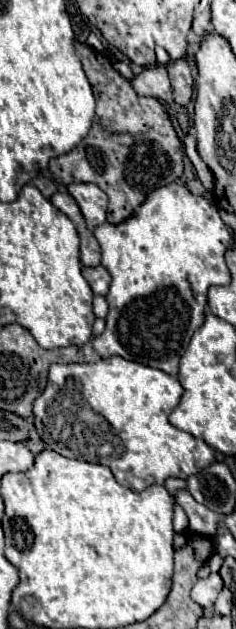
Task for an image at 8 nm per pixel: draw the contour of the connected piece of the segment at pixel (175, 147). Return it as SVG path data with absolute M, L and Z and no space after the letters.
M75 42L75 48L81 52L83 70L93 86L97 116L89 136L81 144L77 144L71 152L49 160L49 172L63 186L73 182L99 184L109 196L107 222L119 224L133 214L147 192L167 186L183 174L183 144L177 138L169 112L157 98L139 98L103 52L97 52L81 42Z

